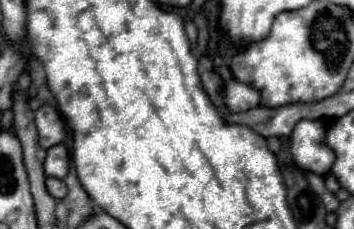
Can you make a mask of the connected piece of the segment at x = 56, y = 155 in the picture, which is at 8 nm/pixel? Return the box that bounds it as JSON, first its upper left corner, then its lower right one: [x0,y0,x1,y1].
[47,144,69,180]

